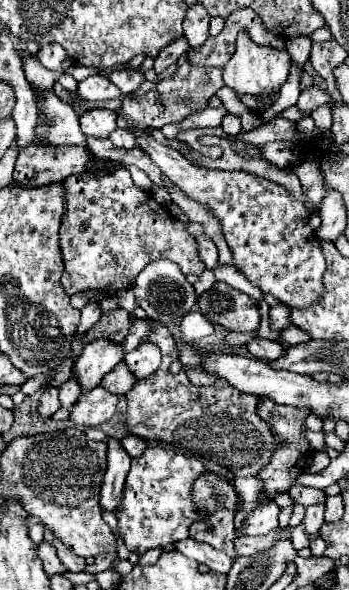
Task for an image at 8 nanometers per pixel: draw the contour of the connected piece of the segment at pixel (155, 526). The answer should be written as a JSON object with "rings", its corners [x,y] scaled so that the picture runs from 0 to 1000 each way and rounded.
{"rings":[[[467,754],[421,758],[398,775],[375,781],[352,846],[330,863],[335,903],[358,917],[370,934],[410,941],[438,927],[473,927],[536,914],[542,893],[593,876],[587,869],[559,863],[547,846],[553,815],[582,802],[593,802],[593,795],[570,778],[536,775]]]}

